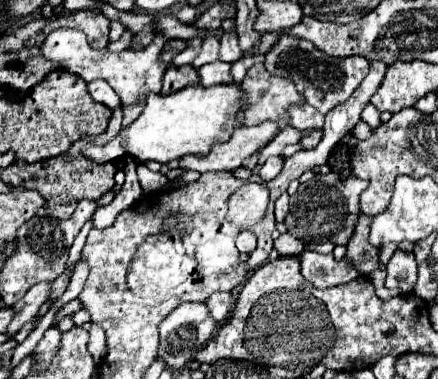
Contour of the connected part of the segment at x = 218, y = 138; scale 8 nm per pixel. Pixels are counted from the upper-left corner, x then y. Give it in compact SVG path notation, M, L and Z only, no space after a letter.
M238 84L230 86L186 86L170 96L148 94L146 108L126 130L120 130L118 136L106 146L86 144L84 154L98 164L112 162L124 154L132 154L140 162L156 160L166 164L170 160L180 160L186 154L208 154L214 144L226 142L232 134L236 114L242 106L242 90Z

